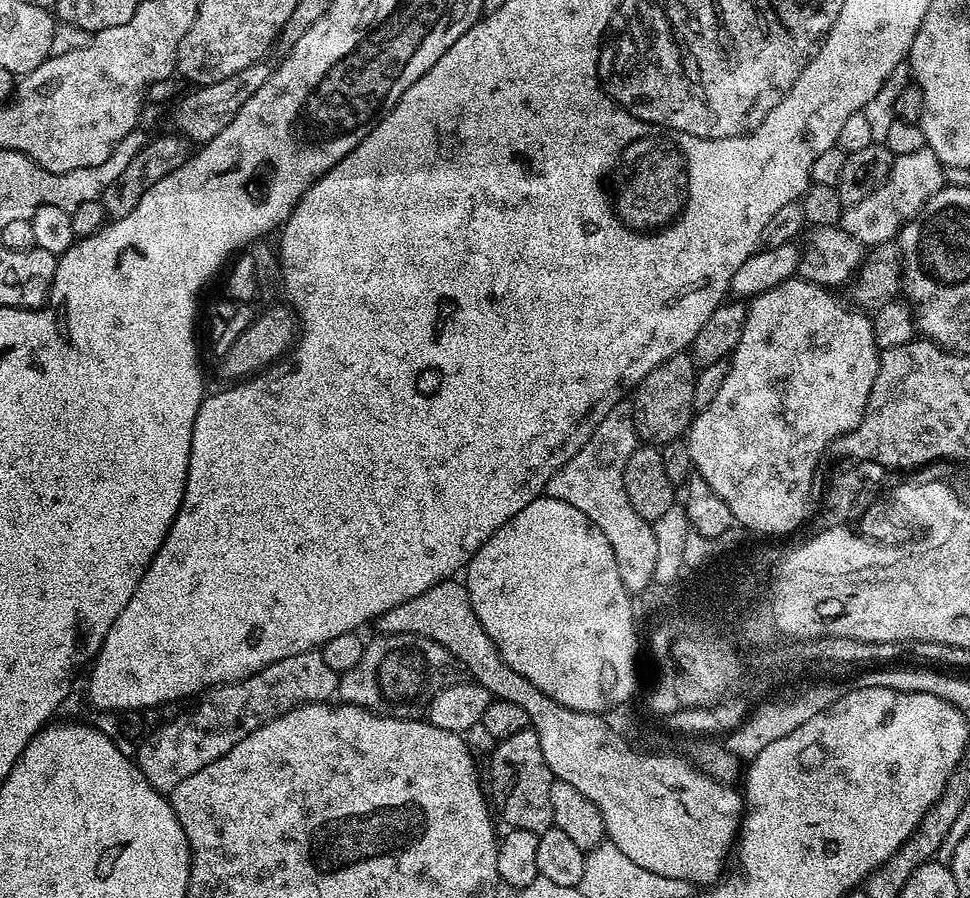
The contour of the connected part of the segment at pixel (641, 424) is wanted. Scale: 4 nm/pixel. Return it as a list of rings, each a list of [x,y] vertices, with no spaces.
[[[683,351],[666,358],[666,362],[662,362],[662,366],[654,366],[654,370],[650,370],[650,374],[646,374],[646,378],[642,378],[642,382],[636,385],[630,396],[632,413],[634,414],[636,435],[645,445],[663,446],[669,444],[681,439],[692,427],[697,371],[696,363],[693,362],[691,355],[687,351]]]

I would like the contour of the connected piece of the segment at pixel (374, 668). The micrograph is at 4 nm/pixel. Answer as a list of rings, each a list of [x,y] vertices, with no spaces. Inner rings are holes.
[[[413,632],[385,636],[376,634],[364,645],[364,653],[354,670],[340,676],[338,696],[345,704],[353,704],[359,708],[368,708],[379,716],[397,716],[399,720],[415,720],[427,709],[428,703],[438,694],[438,690],[446,690],[446,686],[461,683],[462,669],[456,659],[438,642],[425,636],[415,636]]]

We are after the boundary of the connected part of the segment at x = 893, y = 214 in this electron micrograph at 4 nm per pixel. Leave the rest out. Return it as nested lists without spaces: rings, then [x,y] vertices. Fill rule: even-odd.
[[[921,146],[917,152],[904,152],[895,157],[892,162],[892,168],[884,178],[884,183],[873,188],[868,195],[863,196],[856,204],[847,205],[842,217],[842,227],[854,239],[857,239],[863,246],[875,246],[885,244],[888,241],[895,241],[900,235],[901,228],[920,211],[920,207],[925,204],[931,196],[945,187],[946,168],[940,163],[940,160],[929,151],[927,147]]]

